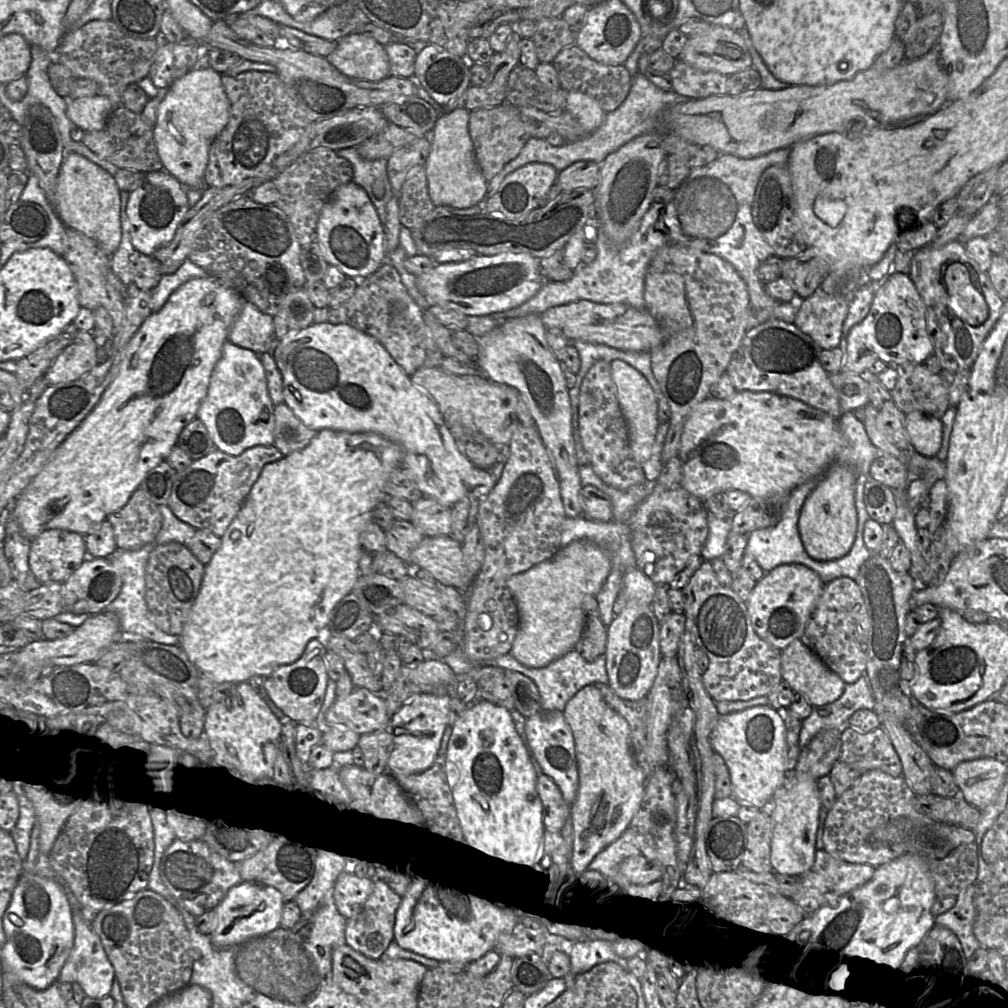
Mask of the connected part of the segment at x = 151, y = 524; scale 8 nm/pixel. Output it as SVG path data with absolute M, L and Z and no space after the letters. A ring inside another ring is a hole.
M140 487L128 502L106 517L113 527L116 547L138 550L155 540L162 526L159 507Z

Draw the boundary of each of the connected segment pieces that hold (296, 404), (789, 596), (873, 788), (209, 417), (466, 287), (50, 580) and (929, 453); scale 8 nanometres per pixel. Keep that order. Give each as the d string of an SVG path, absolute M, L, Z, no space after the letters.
M329 321L311 324L310 326L296 332L290 332L277 342L272 356L282 374L284 402L294 414L309 428L320 431L321 429L344 430L352 433L377 433L385 438L399 444L403 450L401 468L408 473L418 485L423 497L429 497L439 504L451 507L466 496L478 499L486 497L496 485L496 481L489 471L476 467L462 452L456 440L450 433L436 402L422 389L417 387L410 376L392 358L386 348L375 337L364 333L348 324L332 324Z
M782 564L757 581L748 601L747 611L756 634L778 650L785 649L804 633L825 583L820 576L803 564Z
M881 770L861 774L854 784L838 797L829 810L823 833L823 849L833 857L857 864L869 864L877 868L905 854L915 854L928 865L937 898L957 897L961 891L977 881L977 847L975 833L956 825L933 819L915 808L917 795L903 776L894 777Z
M229 340L223 344L221 357L212 371L207 394L197 410L196 418L205 425L215 449L231 456L238 456L253 446L274 444L274 404L268 394L265 370L258 354Z
M522 252L476 255L461 262L435 263L430 271L416 276L416 284L431 305L453 309L466 316L488 316L515 308L532 298L545 282L540 267L539 259Z
M60 529L46 530L31 539L28 563L30 574L41 584L61 584L88 558L84 536Z
M911 412L906 414L905 421L913 449L925 457L935 457L943 439L941 420L921 412Z

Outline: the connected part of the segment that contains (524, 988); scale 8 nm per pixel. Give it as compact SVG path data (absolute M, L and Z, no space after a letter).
M539 953L513 958L511 975L514 988L525 995L542 990L551 979L548 966Z

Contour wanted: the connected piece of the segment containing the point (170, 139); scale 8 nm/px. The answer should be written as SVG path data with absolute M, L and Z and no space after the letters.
M211 67L193 68L176 79L159 104L153 135L164 170L185 188L205 189L205 171L211 144L227 125L230 102L221 75Z

